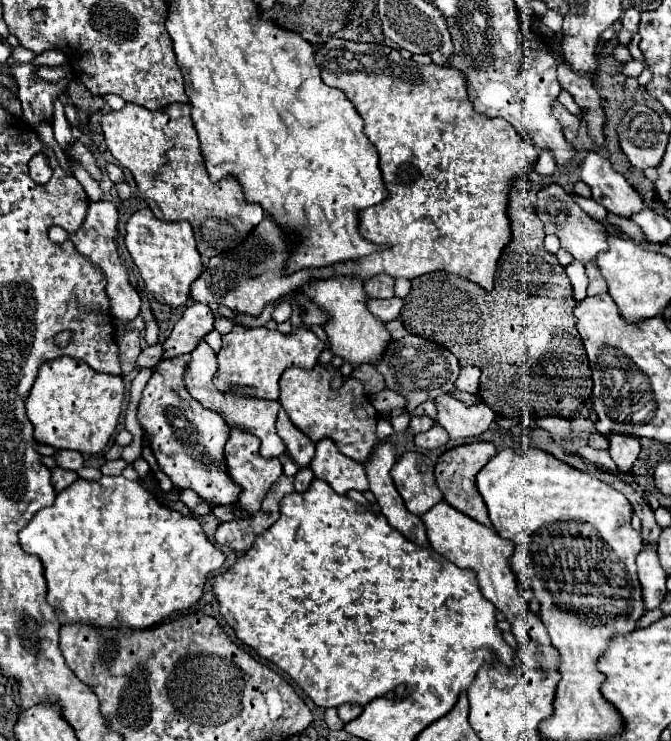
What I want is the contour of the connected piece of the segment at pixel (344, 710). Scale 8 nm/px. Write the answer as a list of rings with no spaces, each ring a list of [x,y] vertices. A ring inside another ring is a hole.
[[[340,705],[338,707],[338,715],[340,715],[340,719],[344,721],[344,723],[348,723],[348,721],[352,721],[352,719],[356,719],[360,713],[362,713],[362,705]]]

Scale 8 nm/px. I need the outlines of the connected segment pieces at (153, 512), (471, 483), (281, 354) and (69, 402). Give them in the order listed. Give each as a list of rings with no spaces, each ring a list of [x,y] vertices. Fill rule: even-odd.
[[[118,475],[118,477],[100,477],[98,481],[84,481],[84,479],[76,479],[70,487],[66,487],[62,493],[56,495],[54,505],[40,509],[30,523],[18,533],[18,541],[20,547],[26,553],[38,555],[42,559],[44,565],[44,575],[48,581],[48,603],[58,611],[60,623],[86,623],[86,625],[94,625],[94,627],[134,627],[134,629],[146,629],[146,627],[154,627],[178,613],[182,613],[184,609],[192,607],[200,597],[202,597],[202,589],[206,585],[206,579],[210,573],[218,571],[226,559],[226,555],[206,539],[202,525],[196,517],[186,517],[178,511],[172,511],[168,507],[164,507],[140,481],[128,481],[126,477]]]
[[[478,441],[478,443],[470,443],[470,445],[462,445],[462,447],[456,447],[456,449],[450,449],[446,451],[436,467],[434,467],[434,475],[436,475],[436,485],[440,487],[440,491],[444,493],[444,501],[448,505],[452,505],[454,509],[458,509],[460,513],[466,513],[468,517],[472,517],[474,521],[486,525],[486,527],[492,527],[490,519],[488,519],[488,511],[486,511],[486,505],[482,501],[482,495],[480,491],[476,489],[476,475],[478,471],[496,455],[496,447],[492,443],[486,443],[486,441]]]
[[[234,325],[234,329],[222,337],[222,349],[218,353],[218,375],[214,379],[214,385],[224,393],[246,389],[248,395],[256,399],[278,399],[280,375],[290,367],[314,369],[324,349],[326,343],[304,327],[298,327],[294,333],[284,335],[266,327],[244,329]]]
[[[72,357],[46,361],[26,399],[26,415],[34,425],[34,439],[54,449],[98,453],[112,437],[124,399],[122,377],[94,373],[86,363]]]

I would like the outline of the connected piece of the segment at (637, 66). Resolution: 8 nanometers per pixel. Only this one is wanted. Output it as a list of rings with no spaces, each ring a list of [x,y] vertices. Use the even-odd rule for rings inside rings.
[[[630,59],[628,63],[622,65],[622,71],[620,71],[620,73],[622,73],[624,77],[634,77],[634,79],[636,79],[636,77],[642,73],[642,69],[644,69],[644,63],[640,63],[640,61],[636,61],[636,59]]]

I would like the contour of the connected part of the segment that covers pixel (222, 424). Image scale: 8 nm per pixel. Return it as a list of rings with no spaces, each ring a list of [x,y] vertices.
[[[186,357],[166,359],[154,367],[152,377],[142,391],[138,421],[144,429],[144,435],[150,439],[150,447],[160,471],[170,477],[176,489],[192,489],[200,499],[210,501],[212,507],[232,505],[238,501],[242,489],[230,479],[224,457],[224,445],[230,437],[230,427],[222,415],[204,409],[186,391],[182,381],[186,367]]]

